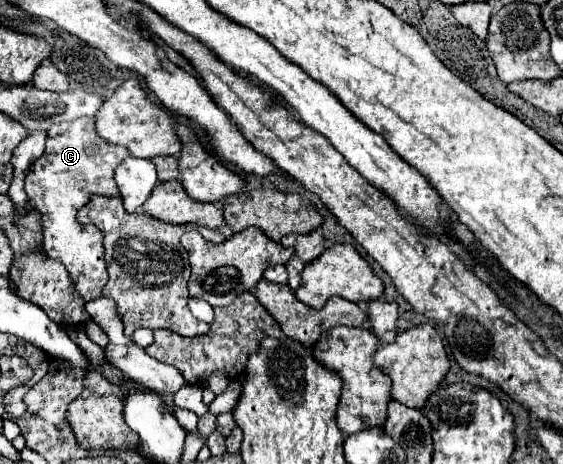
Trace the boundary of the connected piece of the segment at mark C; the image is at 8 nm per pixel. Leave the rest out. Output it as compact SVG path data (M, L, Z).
M82 118L50 128L46 150L34 162L30 176L26 176L26 194L30 206L42 218L44 252L52 260L66 266L74 290L84 302L102 296L102 288L108 282L108 270L104 262L102 232L96 226L80 226L76 220L78 208L88 202L88 196L118 196L114 182L114 168L126 158L126 148L114 148L98 140L94 132L94 118Z

